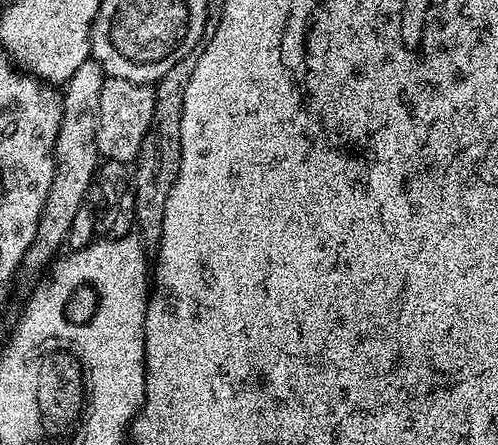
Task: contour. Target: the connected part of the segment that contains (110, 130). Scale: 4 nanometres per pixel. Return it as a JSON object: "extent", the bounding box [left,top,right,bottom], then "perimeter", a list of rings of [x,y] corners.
{"extent":[96,78,154,163],"perimeter":[[[107,78],[100,88],[98,123],[96,124],[96,148],[103,159],[133,163],[138,157],[142,141],[154,122],[153,85]]]}

